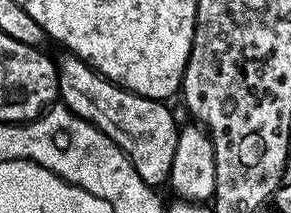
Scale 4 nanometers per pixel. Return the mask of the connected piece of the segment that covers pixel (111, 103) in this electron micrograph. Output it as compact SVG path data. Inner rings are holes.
M67 50L59 54L60 60L58 56L55 61L59 103L78 118L102 130L114 146L121 148L134 170L138 170L138 178L142 178L142 182L154 190L159 189L159 184L167 185L180 133L176 116L168 109L169 105L165 101L120 88L113 80L101 76L85 60L79 60Z

